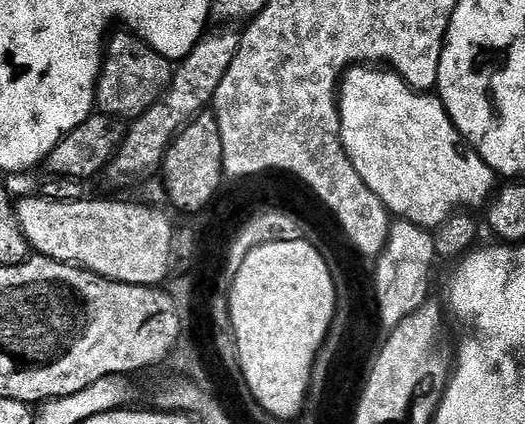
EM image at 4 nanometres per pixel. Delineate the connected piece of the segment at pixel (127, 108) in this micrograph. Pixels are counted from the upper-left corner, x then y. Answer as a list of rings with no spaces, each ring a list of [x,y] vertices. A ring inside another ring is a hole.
[[[124,33],[108,39],[107,49],[103,54],[104,61],[101,64],[101,78],[97,82],[95,106],[98,111],[106,110],[101,112],[114,119],[132,120],[161,101],[163,91],[171,82],[171,62],[162,54],[150,50],[136,34]]]

